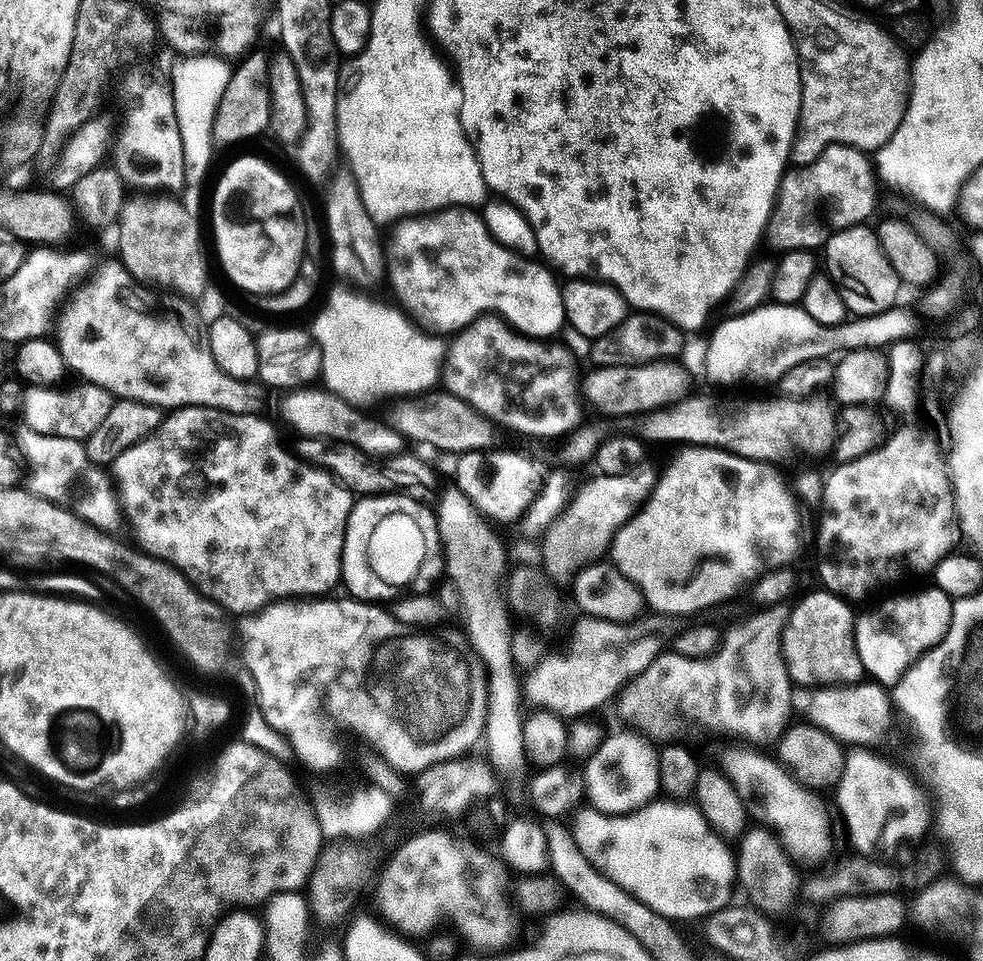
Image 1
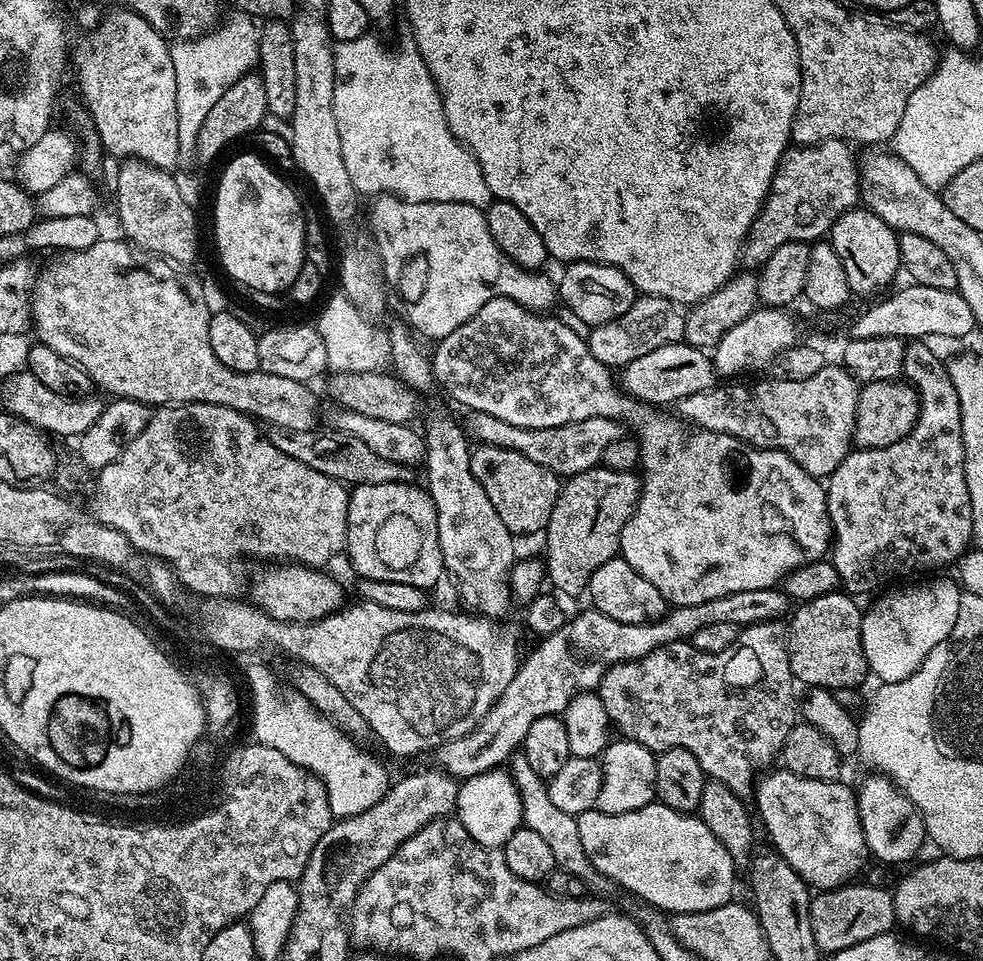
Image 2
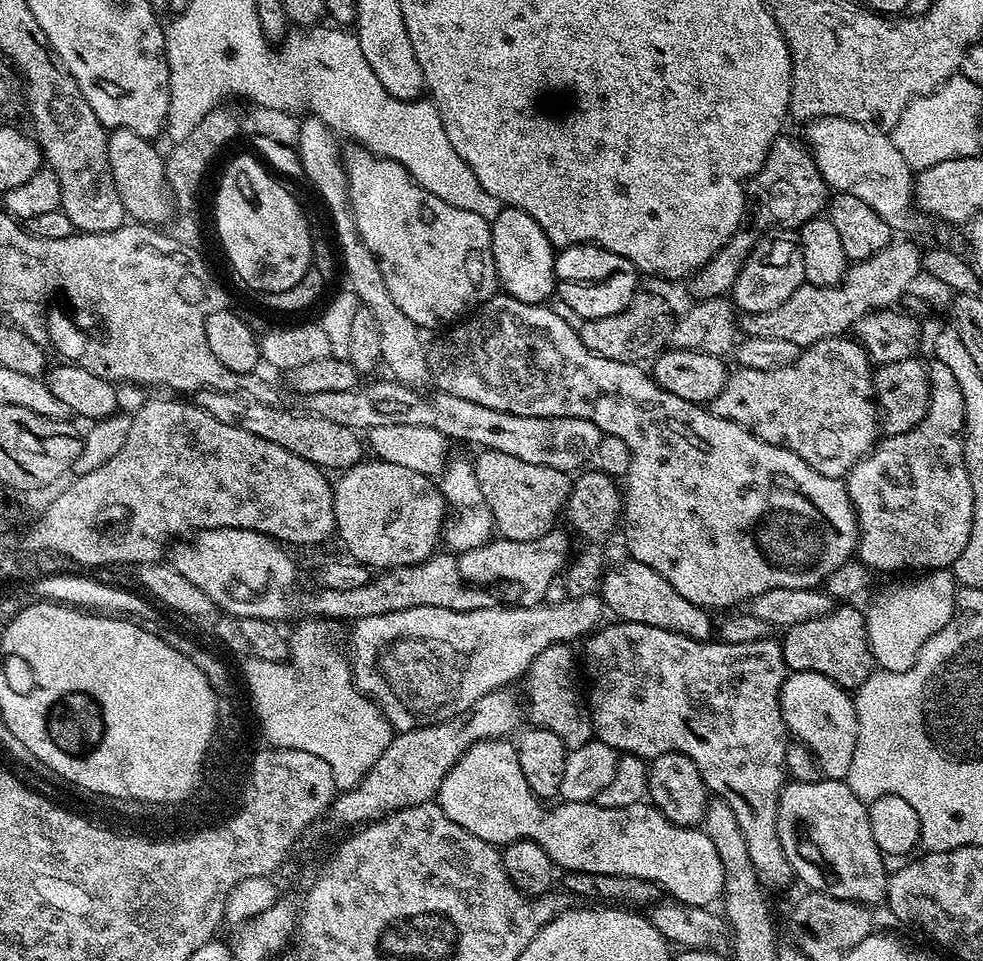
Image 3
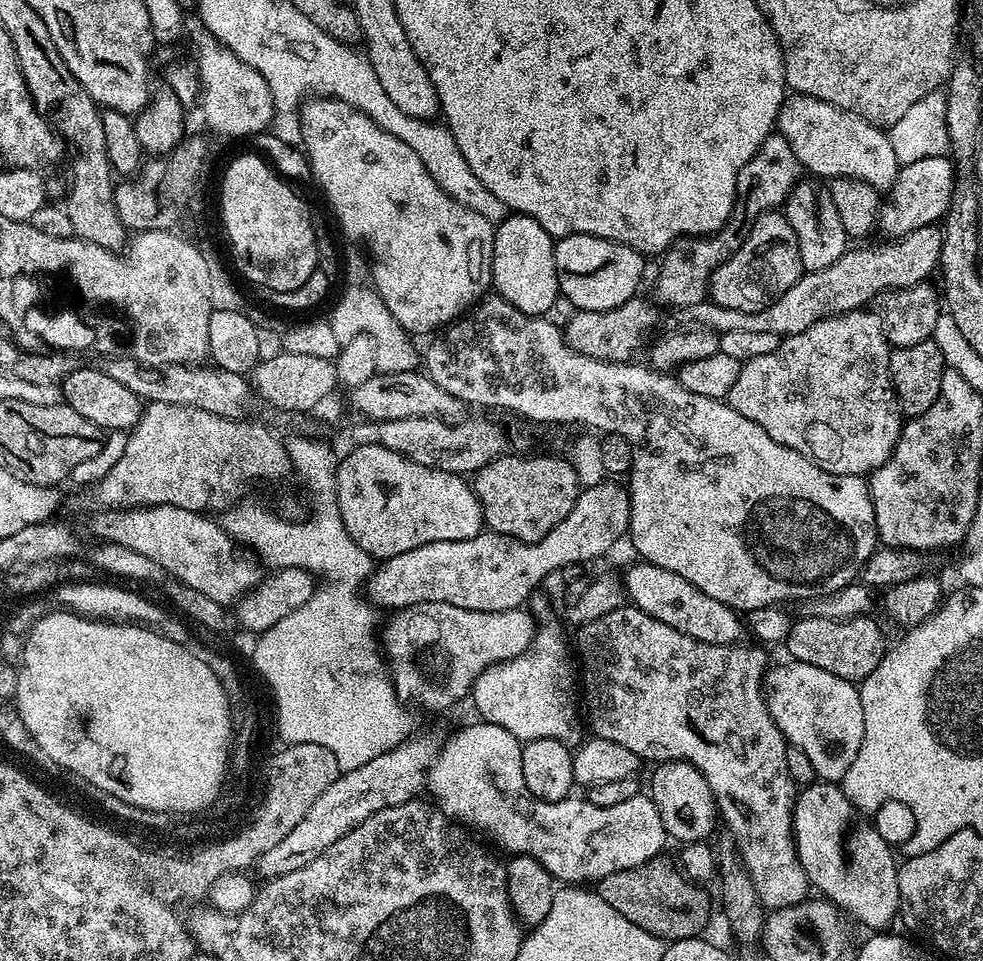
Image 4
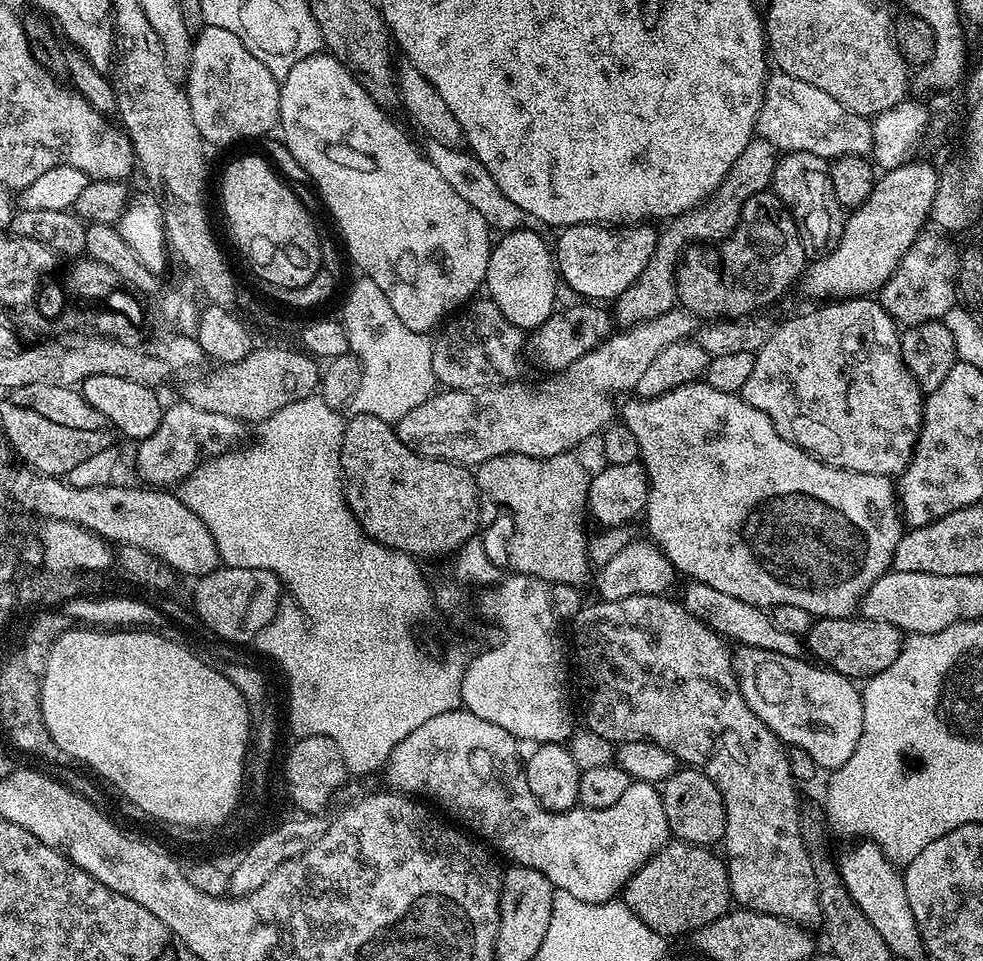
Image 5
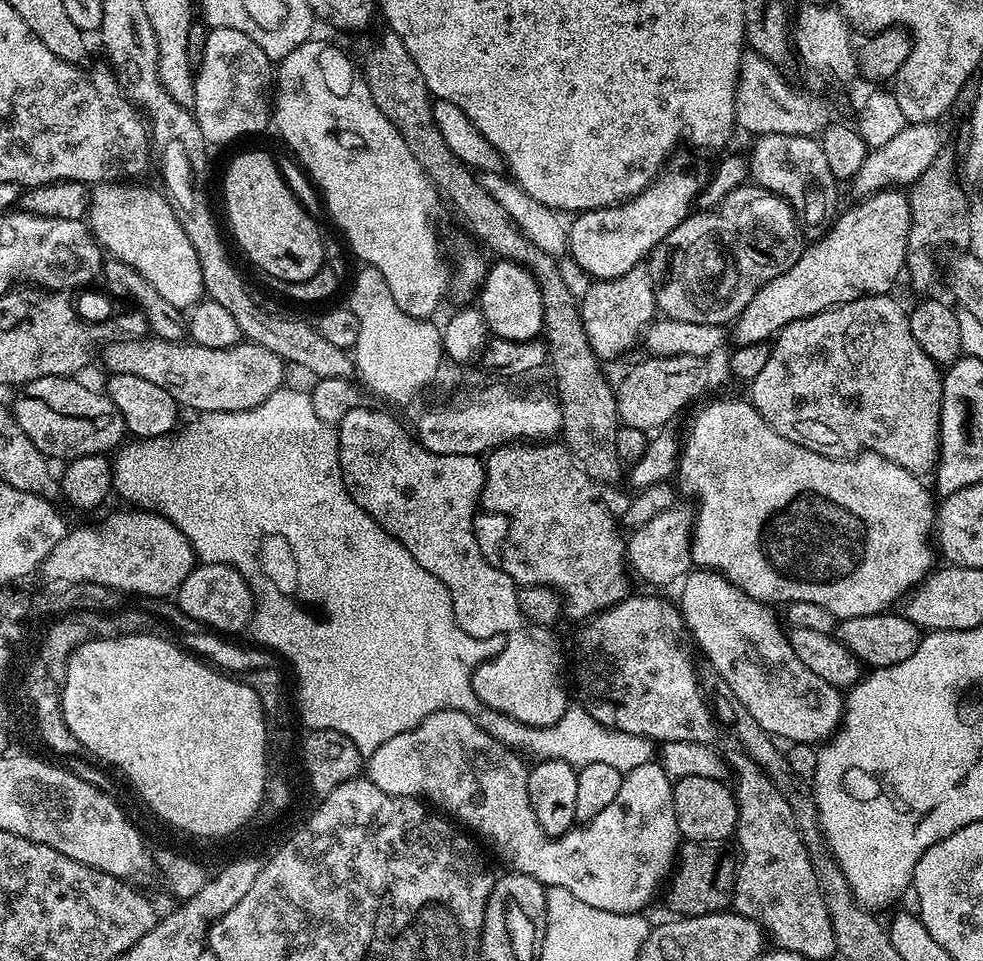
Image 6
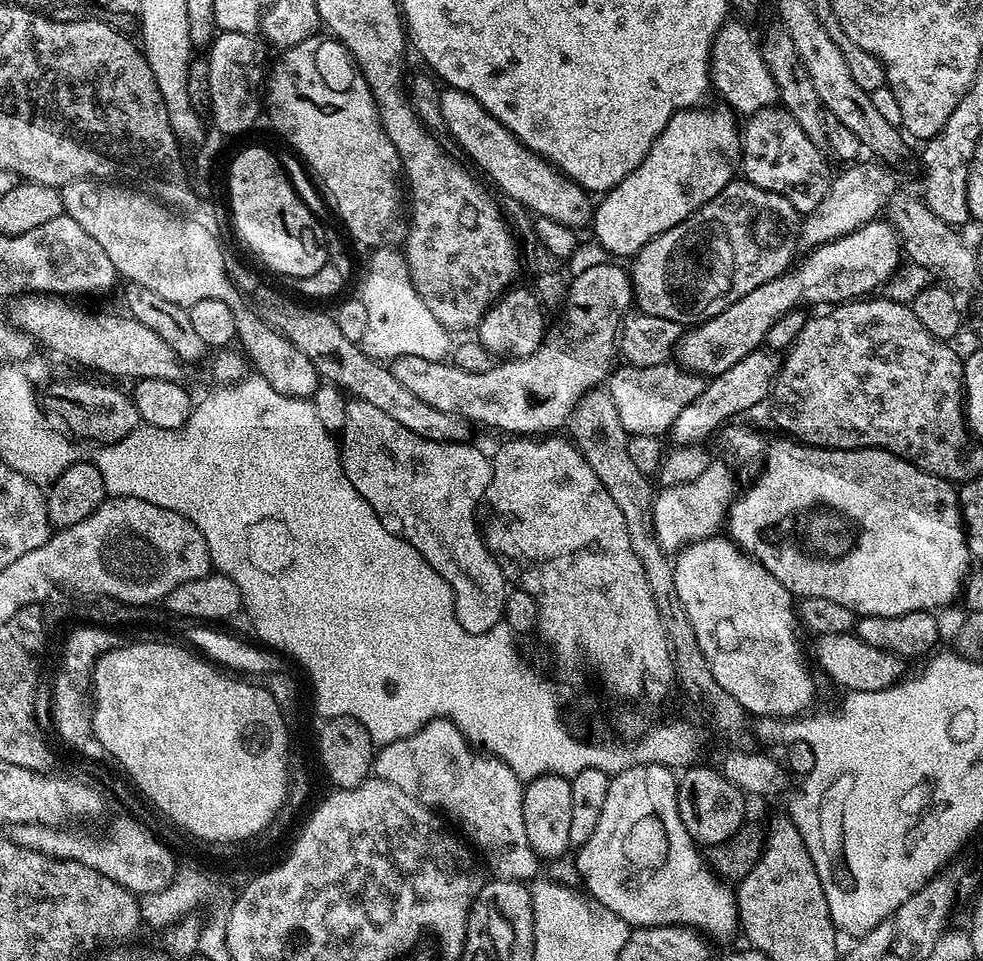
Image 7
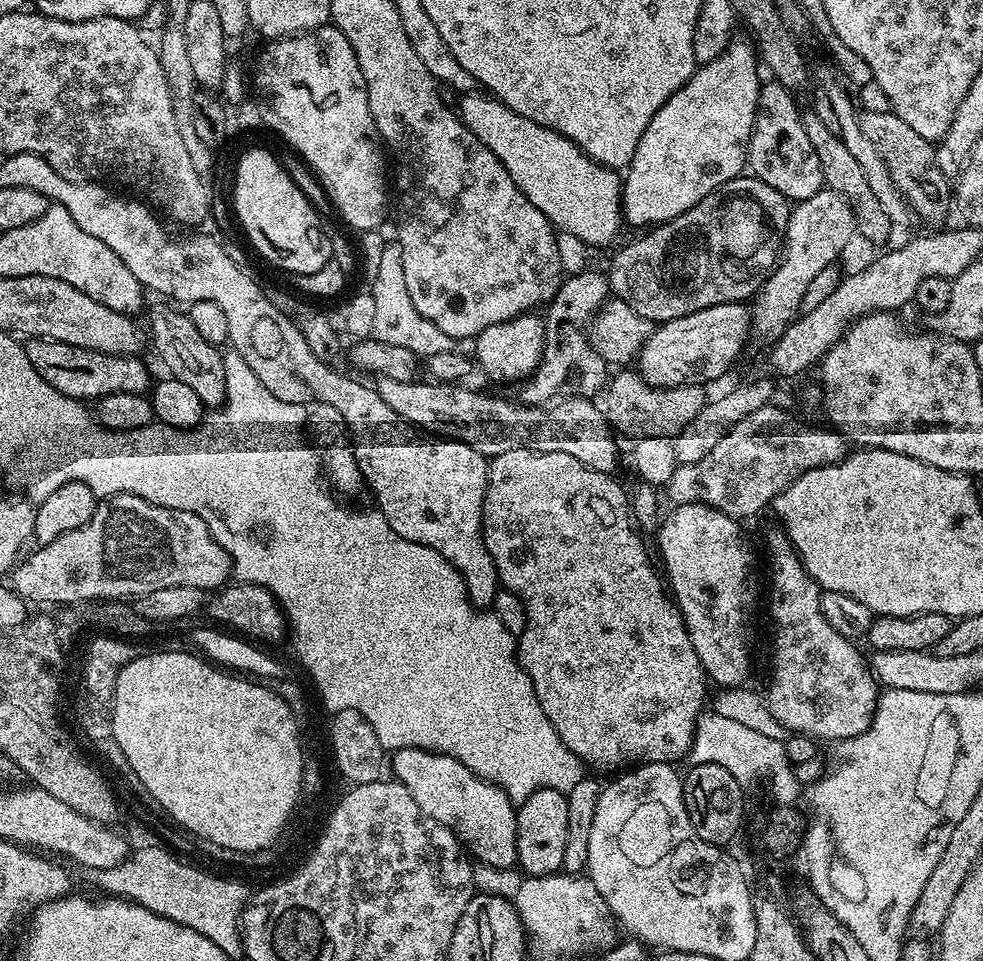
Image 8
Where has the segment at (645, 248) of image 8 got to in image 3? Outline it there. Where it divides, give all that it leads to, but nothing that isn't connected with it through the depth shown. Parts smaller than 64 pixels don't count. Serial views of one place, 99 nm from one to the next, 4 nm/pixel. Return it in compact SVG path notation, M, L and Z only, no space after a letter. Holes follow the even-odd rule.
M768 230L757 239L752 252L740 268L730 289L730 299L741 313L765 312L774 310L781 302L786 302L794 290L806 281L802 266L802 250L795 239L787 236L784 230Z

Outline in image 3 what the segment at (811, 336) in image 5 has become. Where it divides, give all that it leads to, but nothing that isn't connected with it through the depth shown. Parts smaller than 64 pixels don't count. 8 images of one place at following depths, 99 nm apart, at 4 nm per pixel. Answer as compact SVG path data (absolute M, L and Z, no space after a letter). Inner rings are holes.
M848 334L814 342L801 351L794 364L772 370L740 368L733 371L722 394L712 400L710 410L716 416L750 429L766 442L796 452L798 458L818 470L818 474L826 474L826 478L835 480L847 477L848 471L875 449L882 432L874 399L874 365L859 340Z

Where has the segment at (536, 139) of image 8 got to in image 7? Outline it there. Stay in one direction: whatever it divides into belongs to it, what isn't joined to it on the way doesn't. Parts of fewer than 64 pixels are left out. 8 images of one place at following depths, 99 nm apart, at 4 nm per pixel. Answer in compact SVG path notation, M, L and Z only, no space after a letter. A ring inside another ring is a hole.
M445 87L440 94L440 113L444 128L452 135L453 142L485 177L488 175L510 199L516 200L512 202L537 217L545 216L554 222L562 222L562 226L567 228L580 230L583 224L585 227L591 221L594 204L588 201L591 200L589 193L552 167L547 160L525 148L510 130L506 130L506 126L502 126L502 122L498 122L498 118L491 116L470 94Z

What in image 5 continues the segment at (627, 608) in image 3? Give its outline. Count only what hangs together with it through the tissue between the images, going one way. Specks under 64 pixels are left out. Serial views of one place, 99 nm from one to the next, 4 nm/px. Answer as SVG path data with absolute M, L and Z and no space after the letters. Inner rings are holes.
M688 582L685 585L683 608L709 628L713 628L718 635L729 641L737 640L735 642L737 645L746 648L774 650L774 654L786 654L790 658L801 658L805 655L805 641L799 636L774 626L771 615L765 609L754 606L750 602L742 602L738 598L730 598L730 594L722 594L722 590L714 590L714 586L695 582Z

